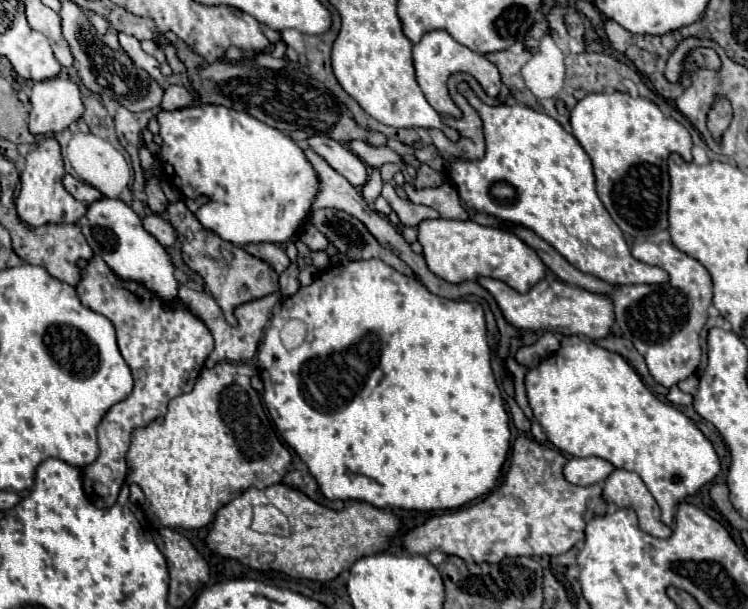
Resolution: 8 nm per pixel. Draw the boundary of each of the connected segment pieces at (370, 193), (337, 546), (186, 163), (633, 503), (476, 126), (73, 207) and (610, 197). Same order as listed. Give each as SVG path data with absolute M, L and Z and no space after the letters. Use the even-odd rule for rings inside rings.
M373 168L371 176L369 176L369 182L361 188L363 198L367 202L375 202L375 198L381 194L381 186L383 186L383 180L381 180L381 174L379 174L379 168Z
M275 484L263 490L249 488L231 504L223 506L211 526L207 546L217 554L231 556L255 570L277 570L293 578L329 582L335 580L343 570L347 570L355 560L387 550L391 538L399 528L401 520L395 514L379 510L367 502L351 502L343 510L331 510L313 502L297 488L291 488L287 484ZM261 504L273 504L275 508L285 510L285 516L291 524L291 536L285 538L281 534L259 534L251 530L253 508Z
M197 104L173 112L161 110L157 114L157 120L161 126L159 136L163 138L159 160L169 182L189 200L195 200L199 196L211 198L211 202L199 206L199 210L195 212L197 220L205 228L237 246L261 242L285 244L299 234L317 196L319 176L293 138L277 128L267 126L261 120L253 120L253 116L249 116L247 112L237 112L233 108L221 108L213 104Z
M615 470L603 488L605 498L617 508L633 508L639 516L639 528L655 538L669 538L673 530L661 522L661 510L643 484L643 480L629 470Z
M465 102L465 110L461 110L463 116L454 118L444 116L443 122L455 130L459 130L459 142L451 142L443 132L431 130L433 144L443 154L445 160L449 158L463 158L463 160L479 160L485 154L485 140L483 140L483 128L479 114Z
M45 138L35 150L31 150L25 156L25 170L21 172L21 192L17 198L17 214L23 222L31 226L41 224L67 224L77 222L81 216L85 216L87 206L75 200L63 186L65 166L61 156L61 146L55 138Z
M623 92L587 94L571 110L571 126L573 136L593 160L599 198L615 224L635 238L647 238L667 230L667 198L671 188L667 158L671 152L677 152L686 162L692 161L693 142L687 128L667 118L651 100L633 98Z

